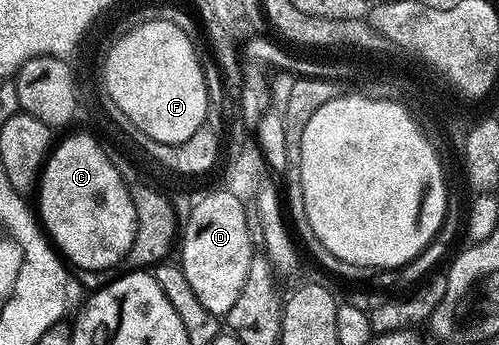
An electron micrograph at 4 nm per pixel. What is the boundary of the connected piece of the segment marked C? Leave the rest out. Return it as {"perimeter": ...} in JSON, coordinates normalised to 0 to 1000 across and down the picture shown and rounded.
{"perimeter":[[[140,391],[120,414],[102,435],[72,545],[72,612],[82,655],[106,713],[142,765],[148,759],[150,777],[166,786],[220,786],[234,762],[242,765],[251,754],[257,722],[265,722],[265,699],[277,681],[277,632],[259,548],[218,446],[210,435],[204,441],[202,420],[184,394]]]}

